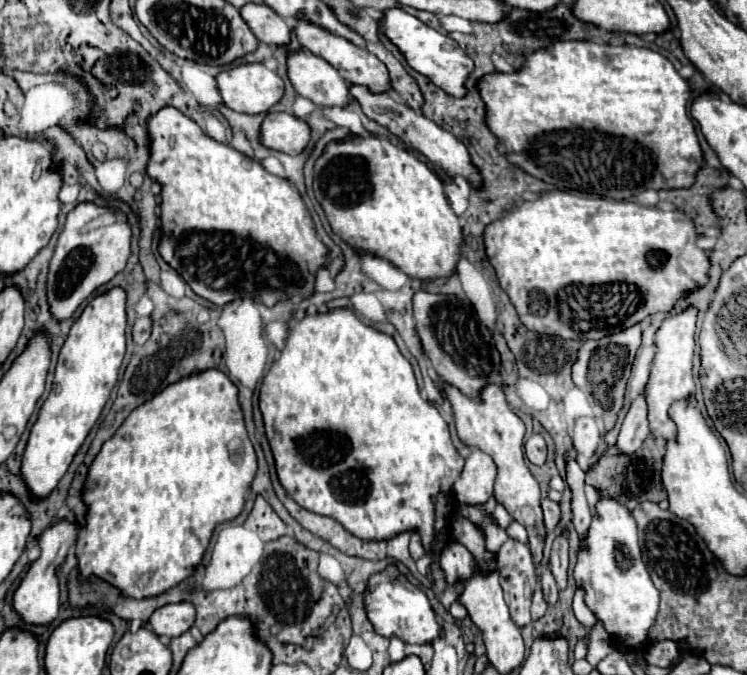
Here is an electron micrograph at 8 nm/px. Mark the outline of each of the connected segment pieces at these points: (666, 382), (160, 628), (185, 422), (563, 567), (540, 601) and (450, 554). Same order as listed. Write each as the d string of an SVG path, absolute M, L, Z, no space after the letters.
M690 307L676 317L664 319L660 329L656 331L656 355L650 367L650 377L644 389L646 405L648 405L648 421L650 433L656 439L676 439L676 423L668 417L668 409L674 401L690 399L694 395L694 379L692 379L692 353L694 353L694 331L696 331L696 309Z
M170 603L164 607L158 607L150 617L150 627L154 633L158 633L164 639L178 637L186 633L194 625L196 609L192 603Z
M202 371L202 375L190 375L186 379L180 379L178 383L170 383L170 387L166 387L166 391L160 391L158 395L154 395L154 399L150 399L150 403L142 403L142 407L136 407L128 415L128 419L122 423L122 427L116 431L116 435L102 445L100 453L96 455L94 463L90 465L86 487L84 487L84 499L88 503L86 527L82 529L78 543L76 543L76 557L80 563L82 577L96 573L98 577L116 585L126 597L134 597L134 599L156 597L156 595L168 591L170 587L178 585L180 581L184 581L186 577L190 577L194 573L196 565L200 565L214 529L220 523L236 519L242 513L244 497L250 489L250 483L252 483L256 471L258 471L258 461L256 461L256 453L250 443L246 425L244 425L244 415L242 415L240 403L238 403L238 387L222 371Z
M568 533L554 539L552 555L550 555L550 569L558 583L558 589L566 589L566 571L568 571Z
M540 587L534 591L534 599L532 599L532 619L534 621L538 621L544 613L546 613L546 601L544 601L544 597L542 597L542 591L540 591Z
M450 543L440 555L440 567L446 573L448 583L456 583L458 579L468 579L476 573L476 561L468 553L468 549L460 543Z

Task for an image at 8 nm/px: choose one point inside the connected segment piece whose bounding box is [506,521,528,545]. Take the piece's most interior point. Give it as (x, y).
(516, 531)

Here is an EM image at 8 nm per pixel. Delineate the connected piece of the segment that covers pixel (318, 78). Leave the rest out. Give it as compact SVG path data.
M308 51L288 55L288 77L294 89L318 107L346 107L350 101L348 83L340 73Z

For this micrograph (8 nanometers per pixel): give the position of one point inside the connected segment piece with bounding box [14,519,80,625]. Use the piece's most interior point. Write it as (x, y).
(36, 599)

